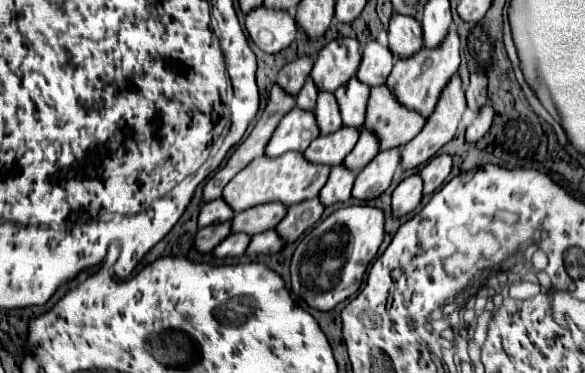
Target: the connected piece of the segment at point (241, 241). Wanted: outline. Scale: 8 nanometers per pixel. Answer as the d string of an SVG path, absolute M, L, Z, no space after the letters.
M233 233L223 243L219 243L213 253L217 257L239 257L247 251L251 237L245 237L245 233Z

